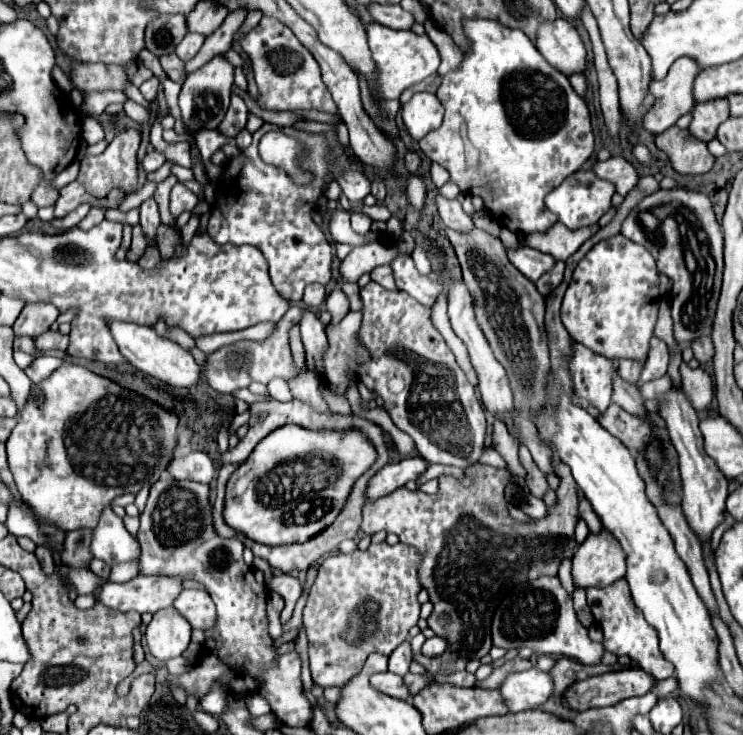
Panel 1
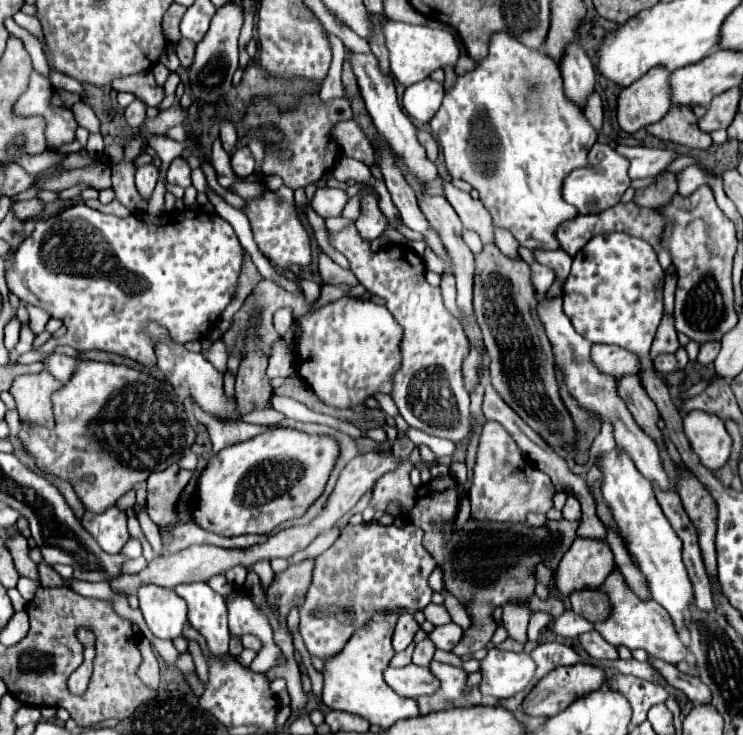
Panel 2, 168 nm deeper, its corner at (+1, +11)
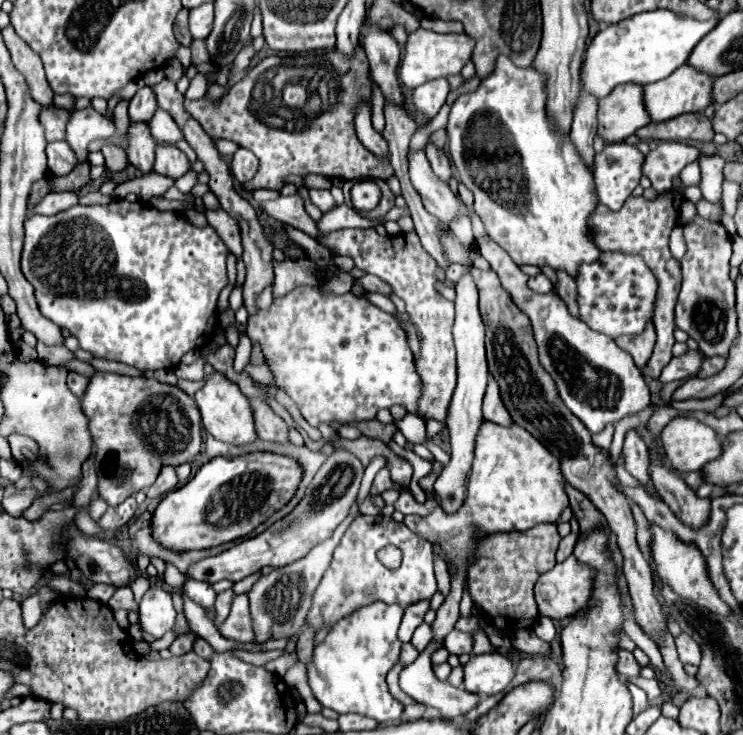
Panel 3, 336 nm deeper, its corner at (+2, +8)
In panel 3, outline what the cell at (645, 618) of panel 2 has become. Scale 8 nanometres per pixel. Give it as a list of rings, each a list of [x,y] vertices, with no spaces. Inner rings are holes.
[[[686,633],[676,637],[676,649],[678,649],[678,655],[680,655],[682,663],[692,663],[692,665],[700,663],[700,657],[702,657],[700,645],[696,641],[692,641]]]

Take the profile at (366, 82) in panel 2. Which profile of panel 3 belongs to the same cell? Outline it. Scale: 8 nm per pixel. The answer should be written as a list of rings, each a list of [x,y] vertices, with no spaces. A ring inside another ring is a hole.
[[[424,151],[408,153],[408,165],[410,165],[412,185],[420,193],[428,213],[438,217],[442,223],[452,223],[458,217],[474,215],[474,211],[468,209],[462,203],[462,199],[442,179],[436,179]]]

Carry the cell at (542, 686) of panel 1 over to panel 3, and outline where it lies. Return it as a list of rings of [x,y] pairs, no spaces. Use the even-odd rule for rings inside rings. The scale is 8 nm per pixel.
[[[484,653],[484,655],[470,655],[470,661],[464,665],[464,689],[476,693],[480,697],[504,691],[510,679],[514,677],[514,665],[502,653]]]

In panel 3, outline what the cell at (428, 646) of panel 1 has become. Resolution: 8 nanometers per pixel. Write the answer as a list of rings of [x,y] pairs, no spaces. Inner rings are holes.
[[[454,629],[454,631],[450,631],[446,635],[444,645],[454,655],[460,655],[460,653],[468,653],[470,655],[472,647],[474,647],[474,637],[472,637],[472,633],[462,633],[462,631]]]

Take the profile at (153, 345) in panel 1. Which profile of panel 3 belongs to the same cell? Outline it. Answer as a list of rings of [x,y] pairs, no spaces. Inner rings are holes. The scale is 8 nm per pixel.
[[[214,373],[214,375],[206,377],[204,387],[196,391],[196,403],[202,413],[204,429],[214,439],[218,439],[222,443],[230,443],[230,445],[246,445],[246,443],[256,441],[258,435],[254,429],[254,415],[252,415],[250,401],[246,399],[246,395],[242,395],[238,385],[228,381],[222,373]]]

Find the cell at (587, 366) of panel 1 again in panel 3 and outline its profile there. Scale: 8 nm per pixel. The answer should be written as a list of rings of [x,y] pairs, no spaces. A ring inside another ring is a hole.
[[[648,321],[648,327],[644,327],[644,331],[640,335],[622,335],[616,345],[624,351],[628,351],[634,359],[634,363],[638,367],[644,367],[644,363],[650,359],[652,349],[656,343],[656,331],[652,321]]]

